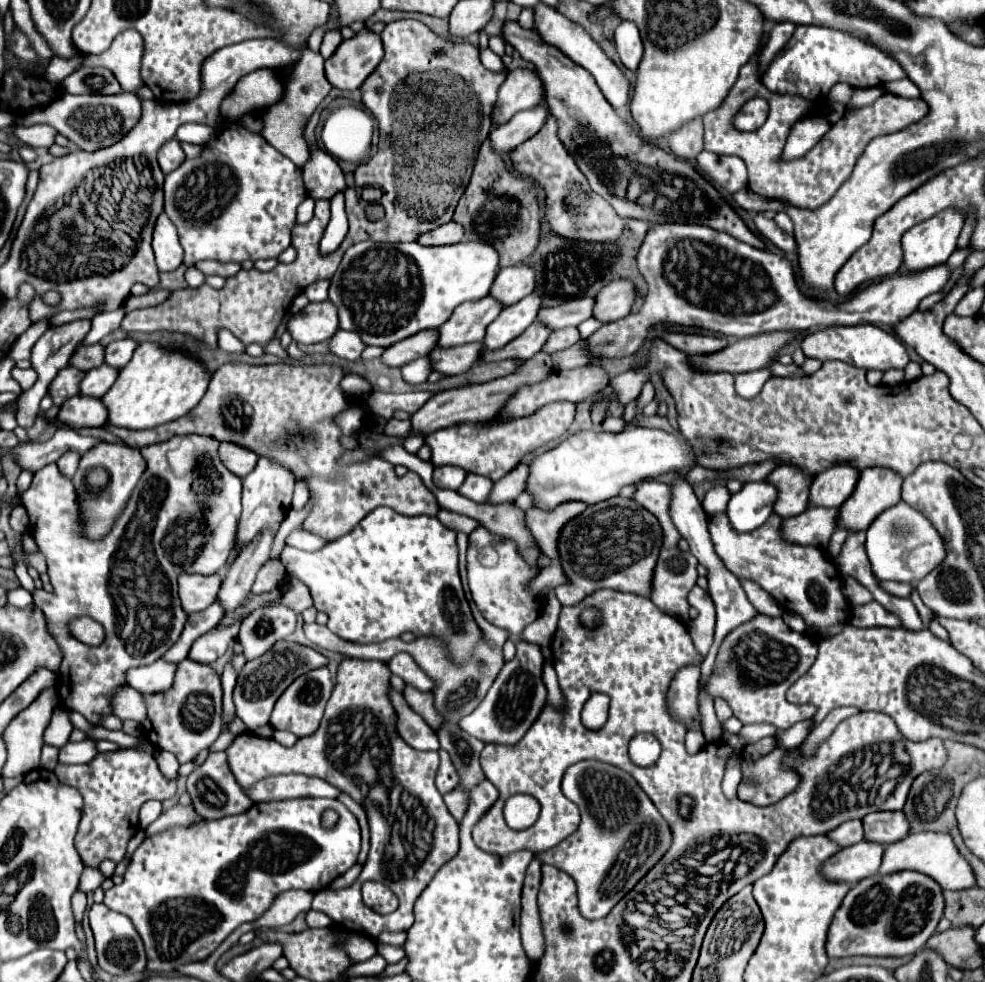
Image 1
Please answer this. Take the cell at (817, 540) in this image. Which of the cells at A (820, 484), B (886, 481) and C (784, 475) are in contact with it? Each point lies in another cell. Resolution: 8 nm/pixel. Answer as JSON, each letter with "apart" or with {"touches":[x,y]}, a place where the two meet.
{"A":{"touches":[823,506]},"B":{"touches":[838,517]},"C":{"touches":[796,514]}}

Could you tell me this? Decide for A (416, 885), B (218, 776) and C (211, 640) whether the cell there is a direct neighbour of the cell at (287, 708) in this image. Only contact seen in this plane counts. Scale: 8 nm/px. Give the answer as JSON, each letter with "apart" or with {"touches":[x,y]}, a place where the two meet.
{"A":{"touches":[323,714]},"B":"apart","C":"apart"}

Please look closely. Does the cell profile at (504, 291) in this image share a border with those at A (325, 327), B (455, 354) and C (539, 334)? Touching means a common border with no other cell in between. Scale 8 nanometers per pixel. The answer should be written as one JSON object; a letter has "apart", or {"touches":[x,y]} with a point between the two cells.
{"A":"apart","B":"apart","C":"apart"}

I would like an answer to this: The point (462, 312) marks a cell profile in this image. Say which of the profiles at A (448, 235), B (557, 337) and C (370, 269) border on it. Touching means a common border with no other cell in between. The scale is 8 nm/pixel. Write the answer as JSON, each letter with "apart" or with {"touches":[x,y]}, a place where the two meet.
{"A":"apart","B":"apart","C":{"touches":[458,306]}}

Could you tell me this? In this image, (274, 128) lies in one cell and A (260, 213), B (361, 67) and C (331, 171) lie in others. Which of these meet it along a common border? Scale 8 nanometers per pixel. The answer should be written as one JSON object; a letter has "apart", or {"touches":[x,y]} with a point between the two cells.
{"A":{"touches":[279,151]},"B":{"touches":[325,75]},"C":{"touches":[307,159]}}

